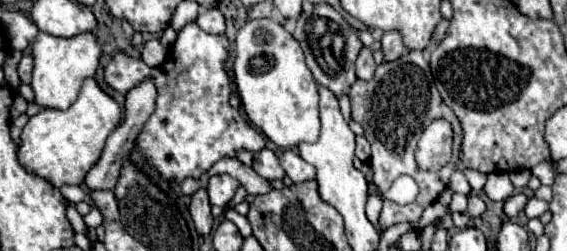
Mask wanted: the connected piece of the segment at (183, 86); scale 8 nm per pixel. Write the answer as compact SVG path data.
M189 23L179 31L177 41L169 49L169 59L161 67L151 69L125 53L117 53L105 67L105 81L121 93L127 93L147 77L155 79L157 107L139 135L139 147L165 179L175 179L177 183L185 177L199 179L201 173L221 157L235 157L237 149L261 151L265 147L263 135L229 105L231 83L225 71L227 47L227 37L207 35L197 23Z

